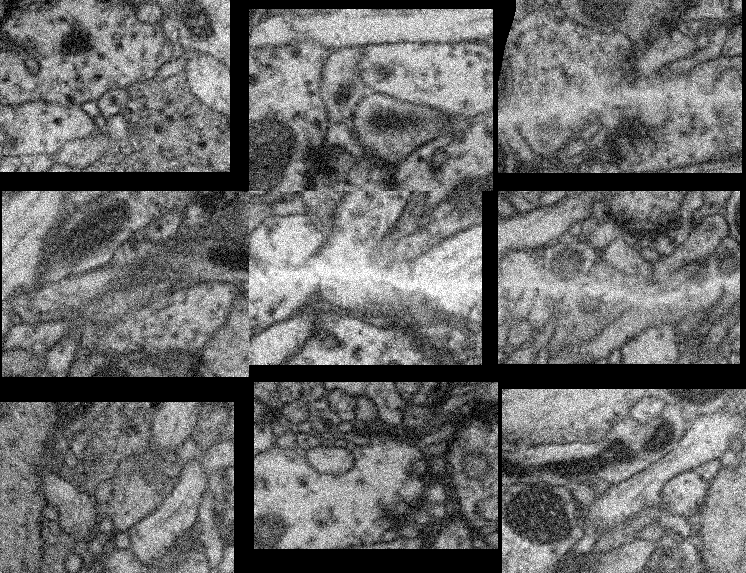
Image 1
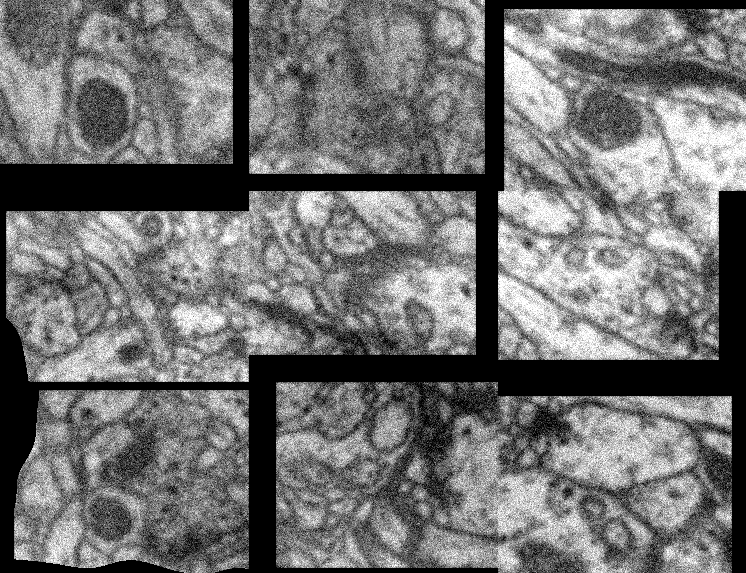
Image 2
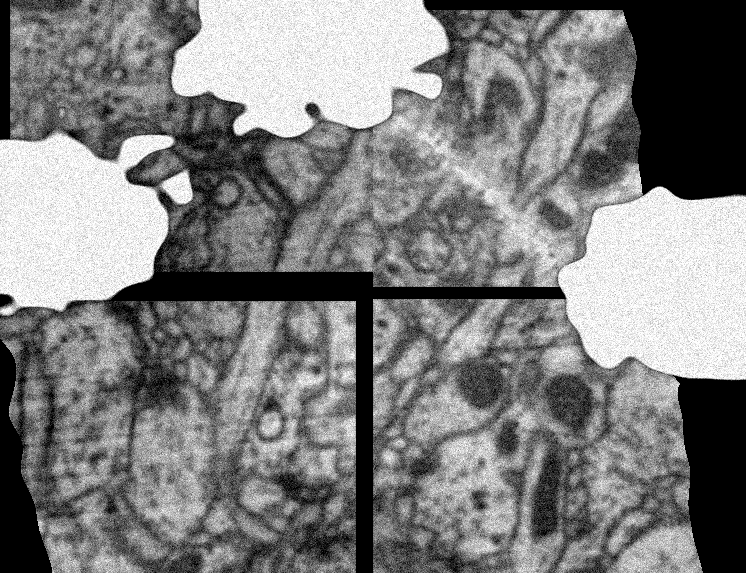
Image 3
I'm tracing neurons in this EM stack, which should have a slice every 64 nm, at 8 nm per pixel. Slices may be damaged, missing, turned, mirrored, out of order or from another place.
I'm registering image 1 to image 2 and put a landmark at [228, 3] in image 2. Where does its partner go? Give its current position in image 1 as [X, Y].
[153, 517]

